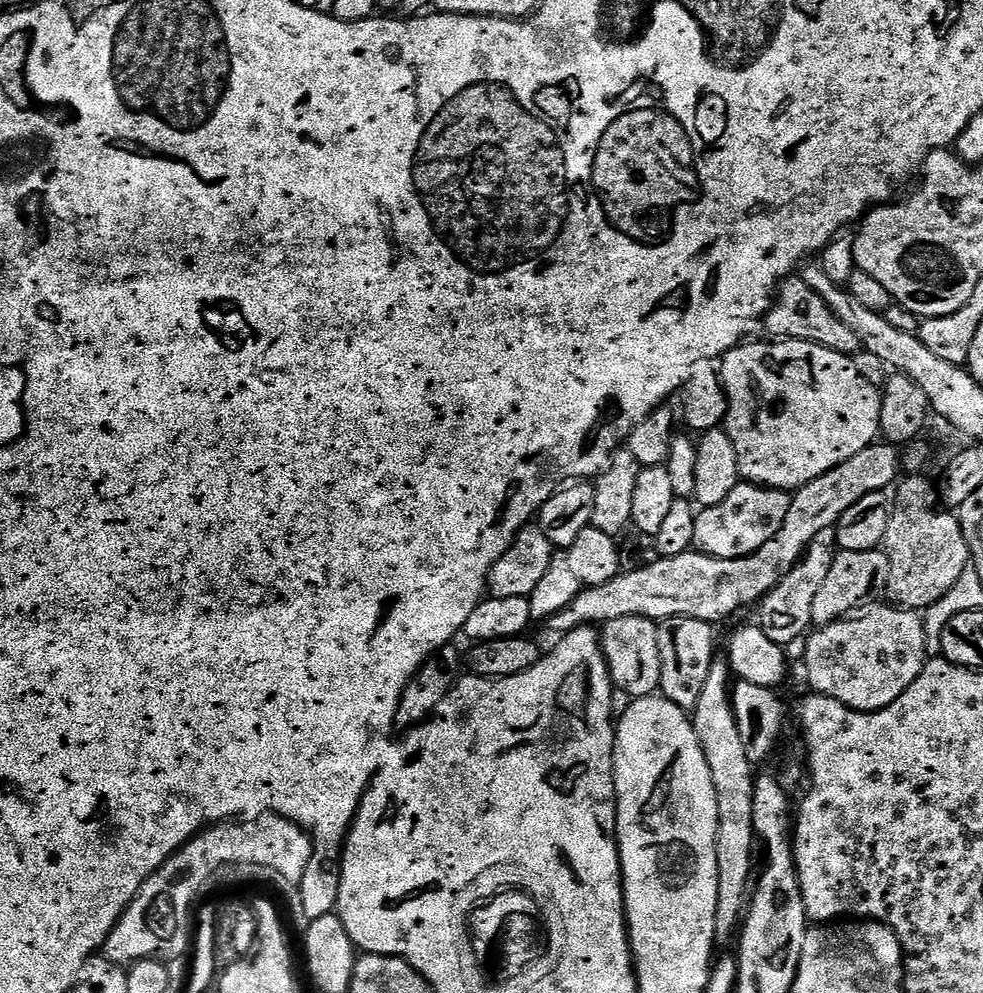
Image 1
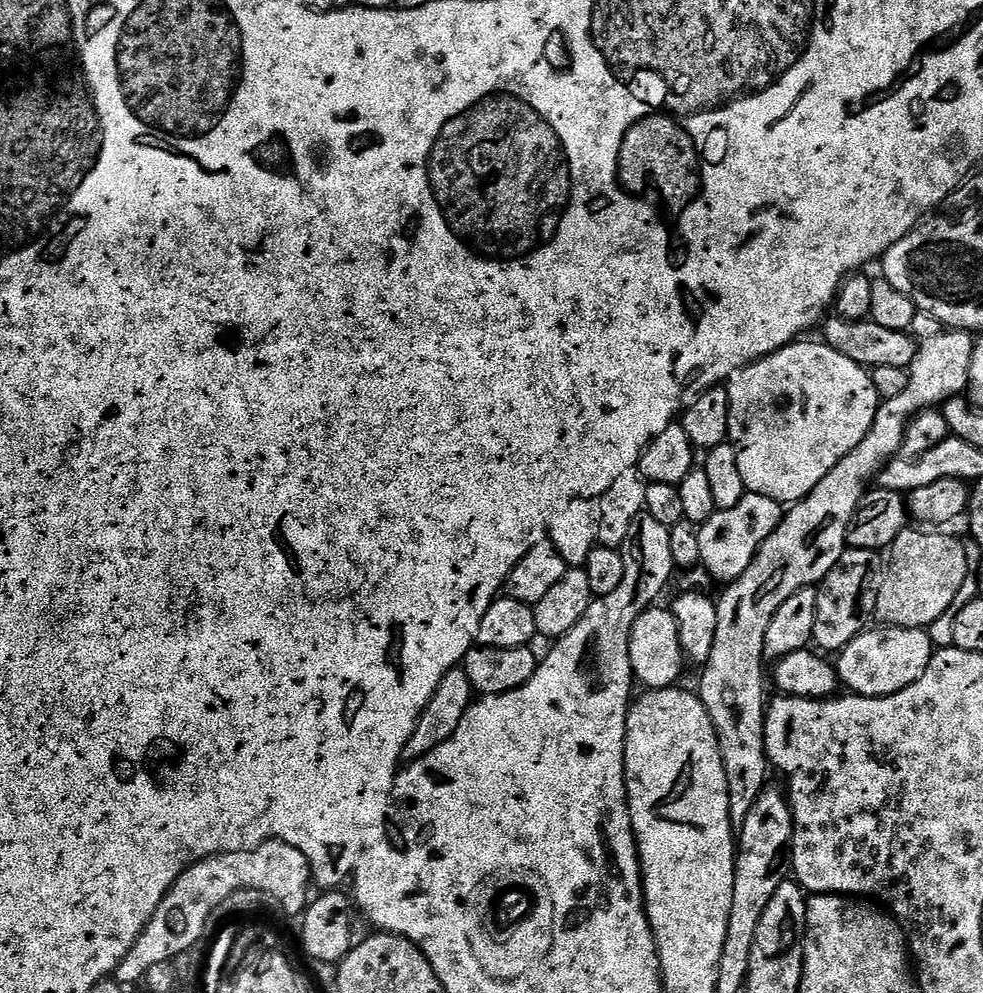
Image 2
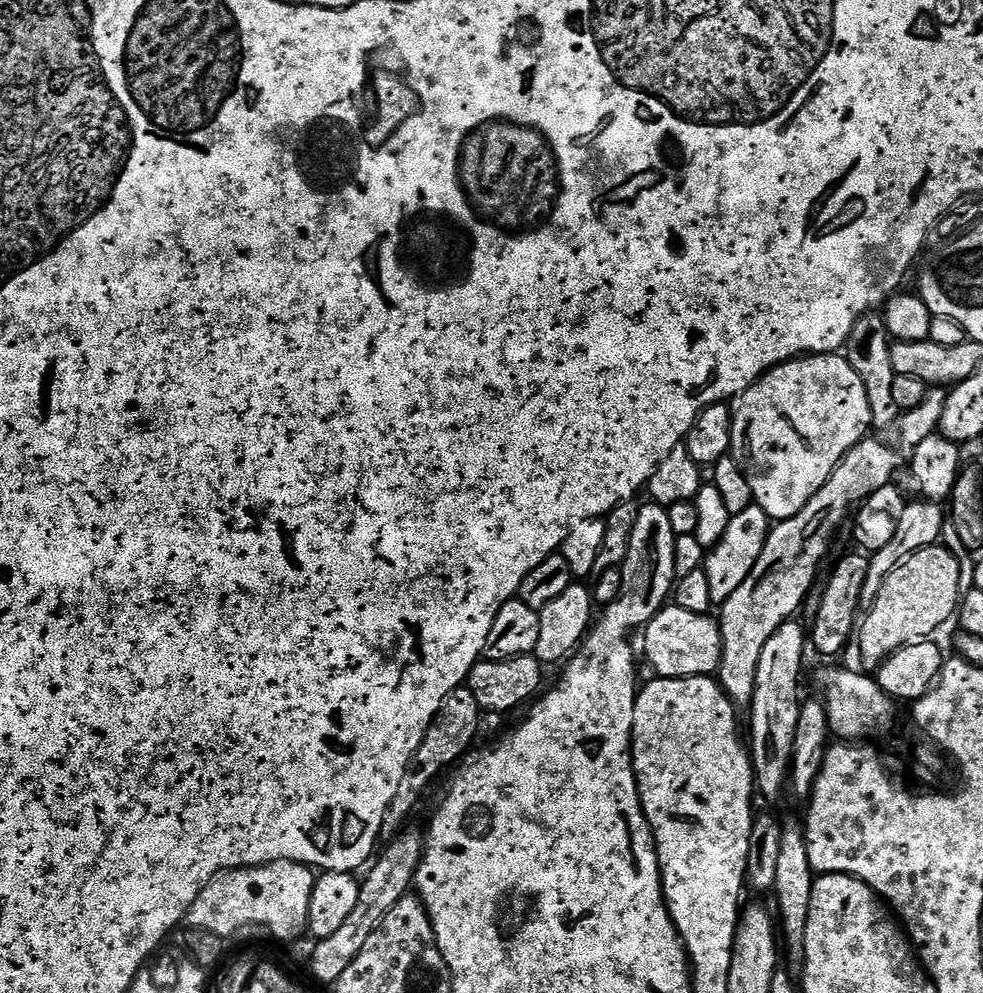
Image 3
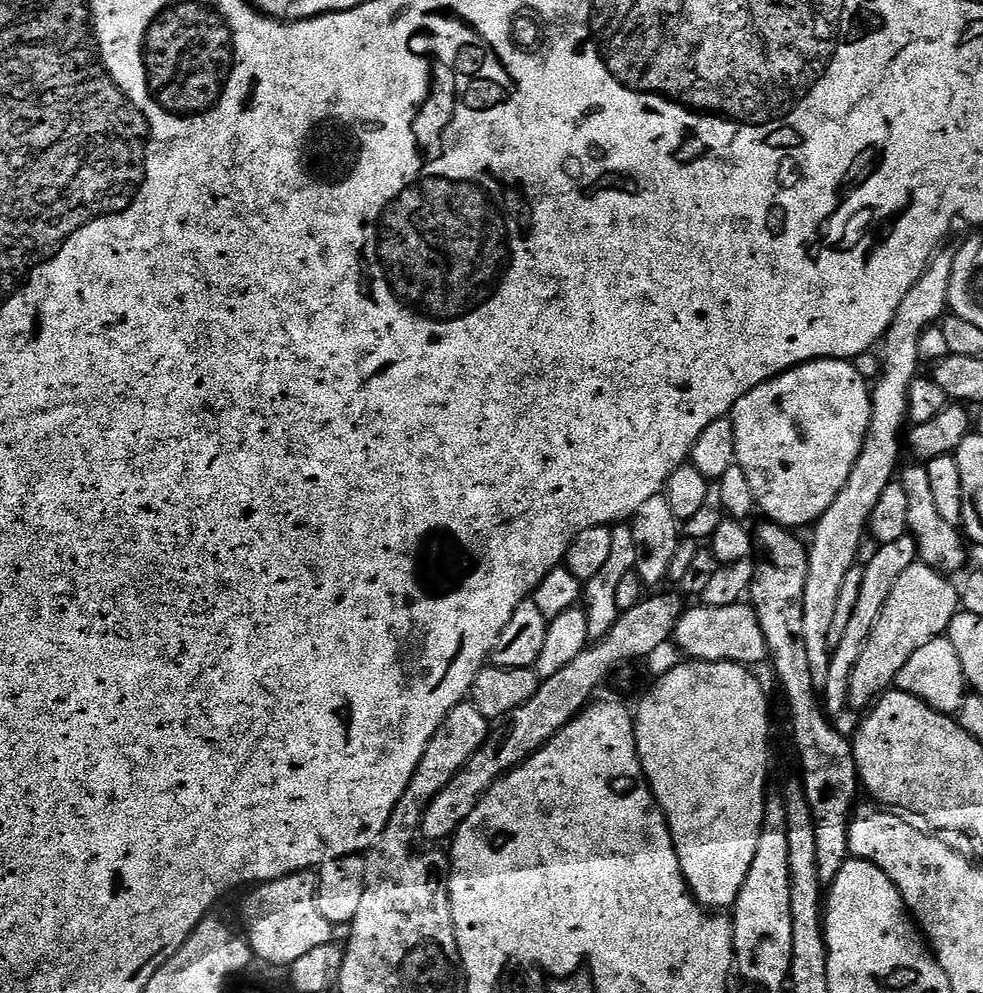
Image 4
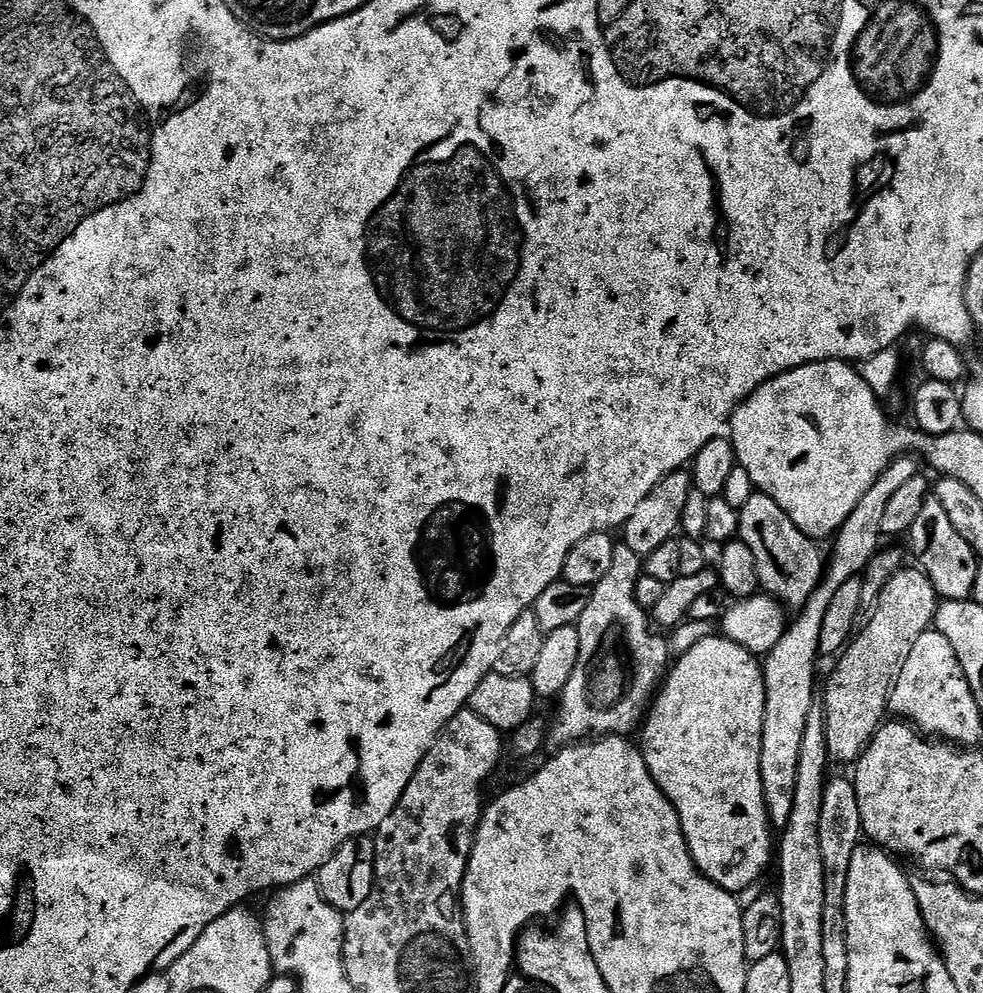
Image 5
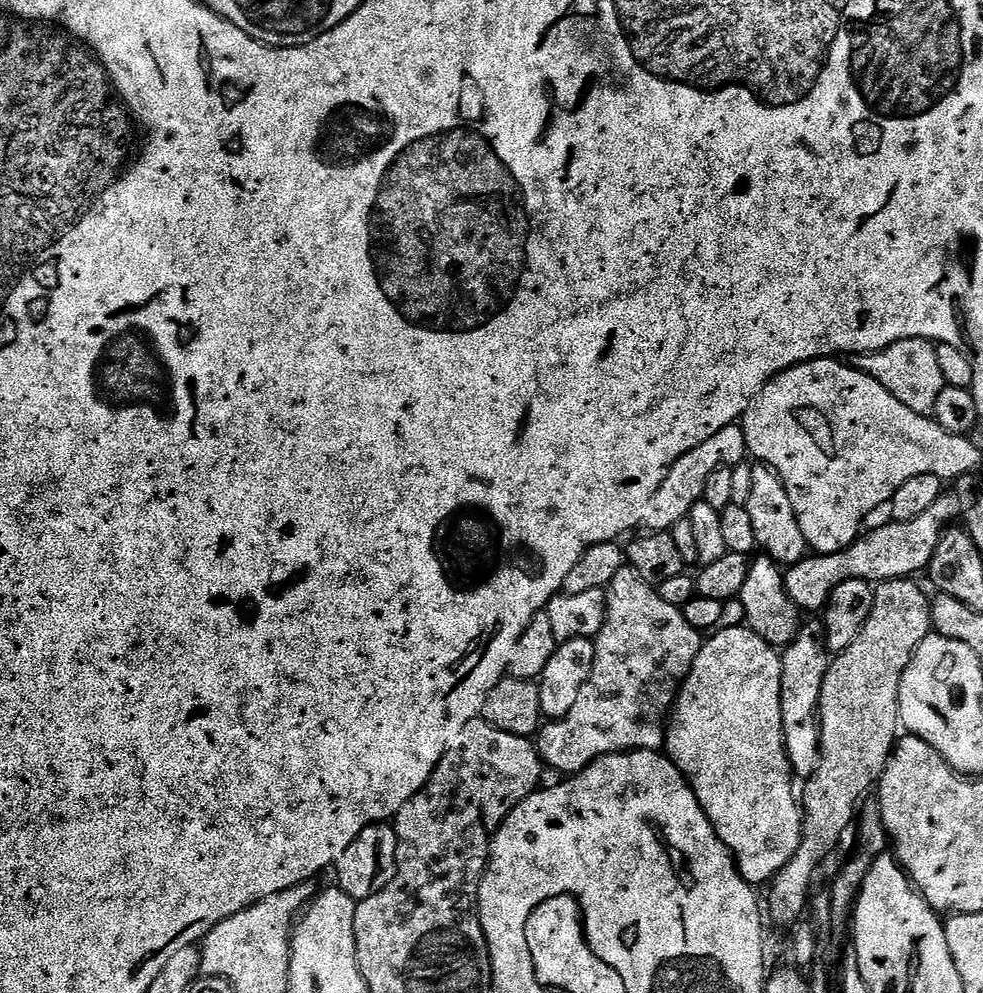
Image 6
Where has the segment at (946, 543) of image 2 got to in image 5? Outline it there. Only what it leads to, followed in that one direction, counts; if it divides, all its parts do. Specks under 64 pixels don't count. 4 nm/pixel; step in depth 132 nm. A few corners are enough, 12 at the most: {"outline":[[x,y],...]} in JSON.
{"outline":[[901,568],[822,688],[828,755],[855,765],[885,723],[938,597]]}

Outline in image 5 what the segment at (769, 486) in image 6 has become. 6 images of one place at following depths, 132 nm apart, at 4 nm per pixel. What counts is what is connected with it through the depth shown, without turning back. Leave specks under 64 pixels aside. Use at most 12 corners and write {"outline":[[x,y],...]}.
{"outline":[[753,491],[738,540],[759,587],[803,608],[824,576],[821,545]]}

